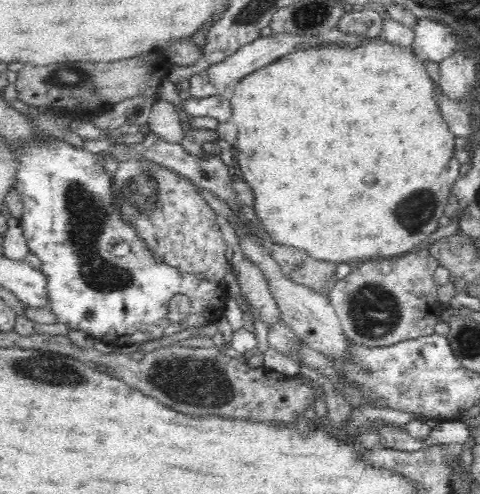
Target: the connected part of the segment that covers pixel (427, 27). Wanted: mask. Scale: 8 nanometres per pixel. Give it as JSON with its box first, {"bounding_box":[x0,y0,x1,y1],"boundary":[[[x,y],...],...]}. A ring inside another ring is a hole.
{"bounding_box":[412,16,456,63],"boundary":[[[417,16],[412,29],[413,53],[424,60],[439,63],[456,50],[455,32],[442,19]]]}

